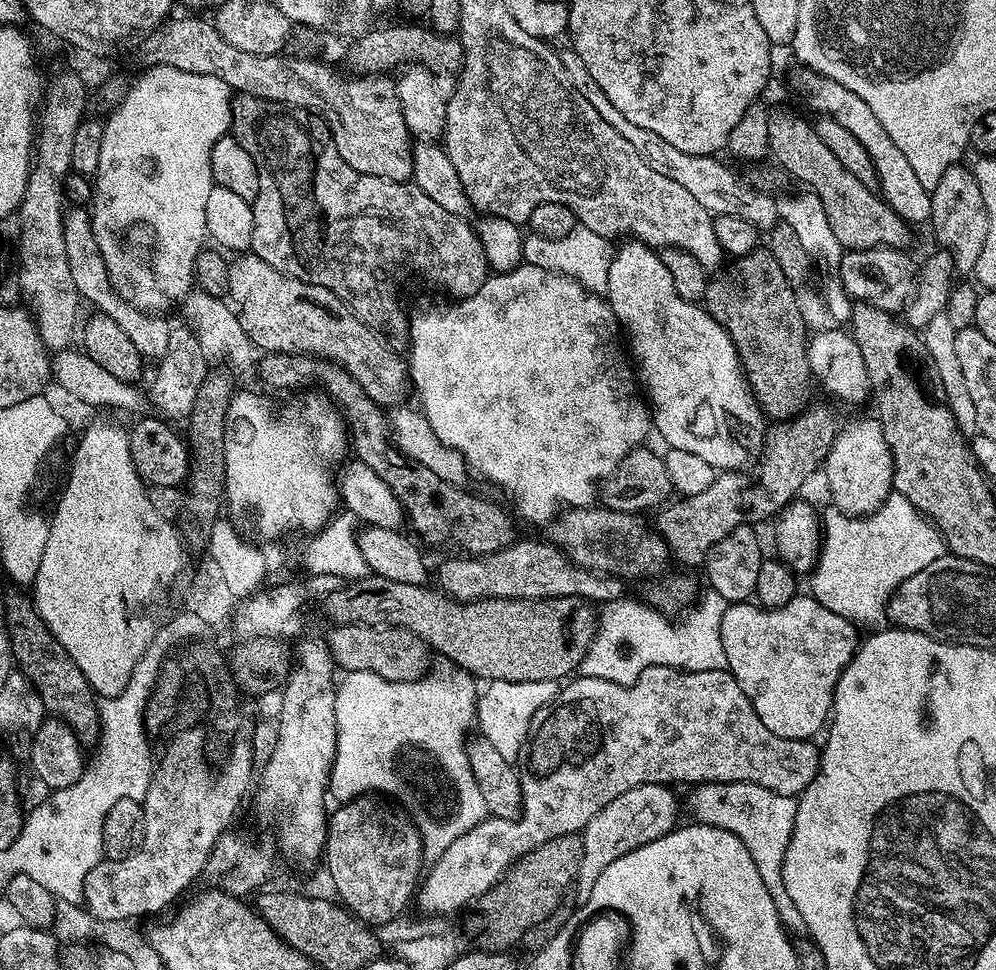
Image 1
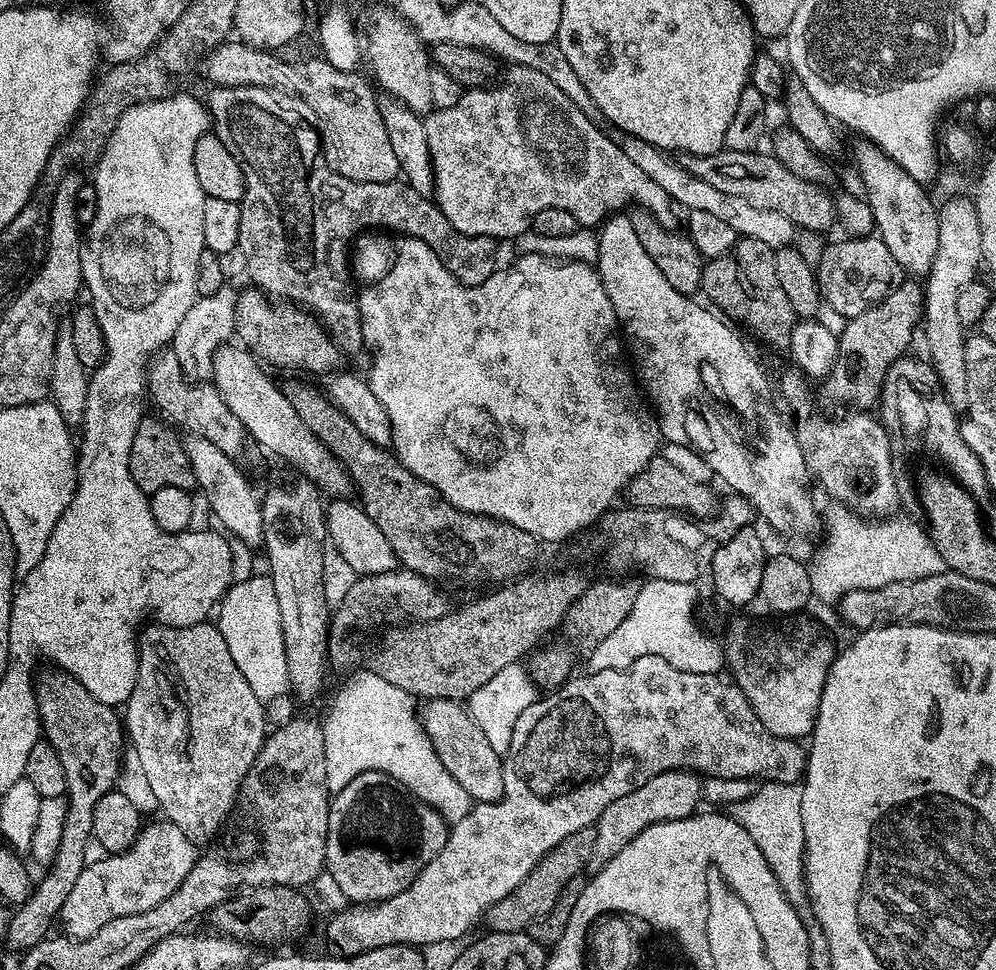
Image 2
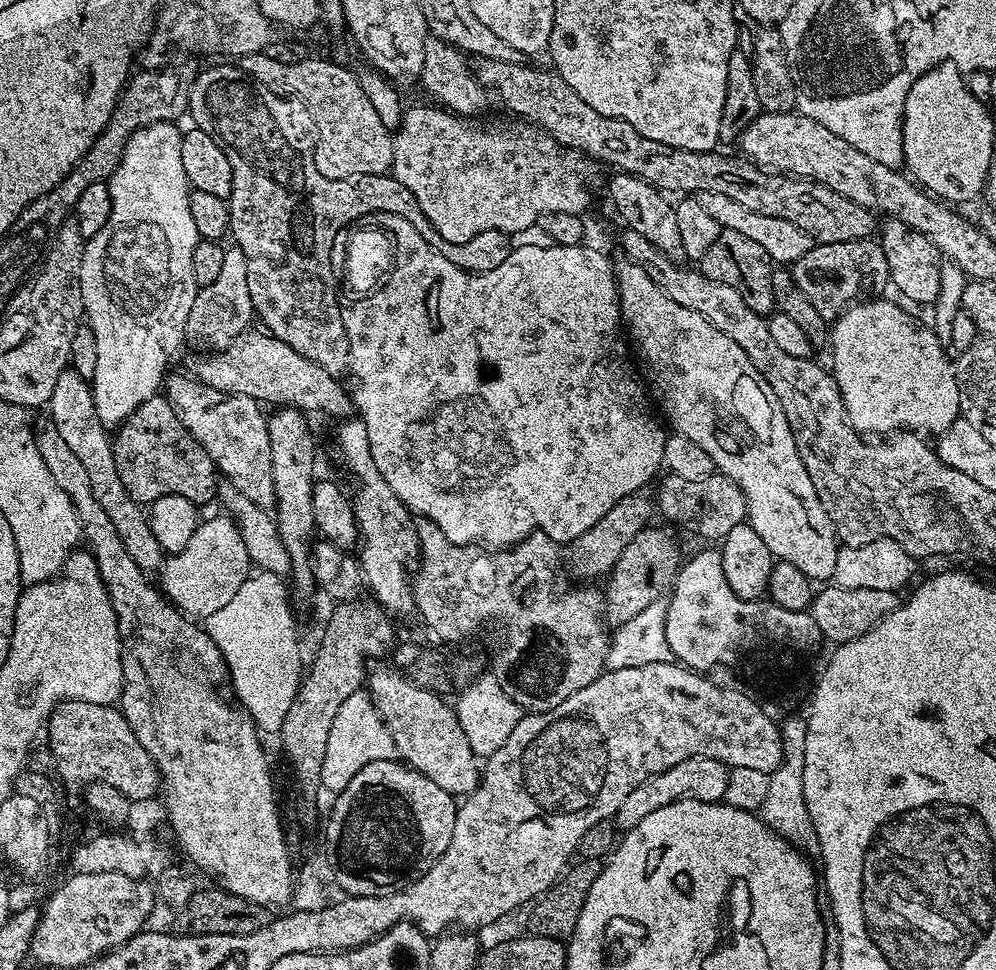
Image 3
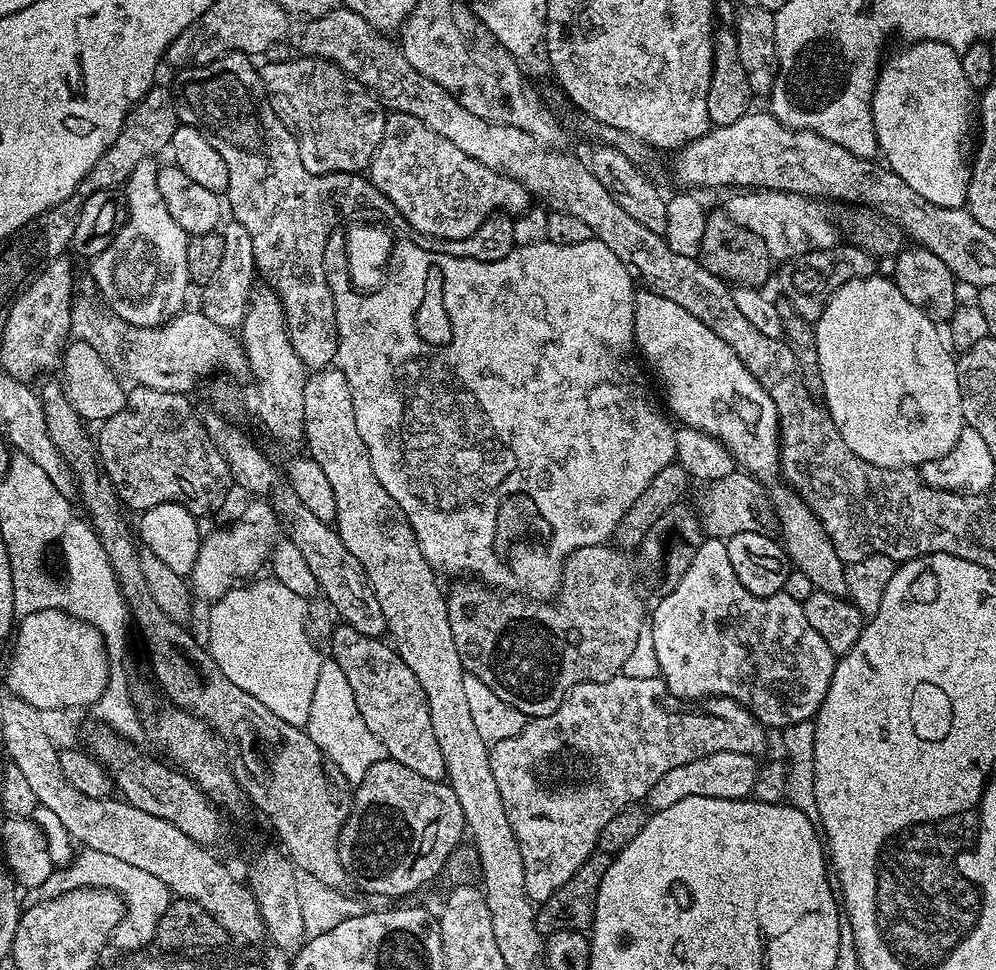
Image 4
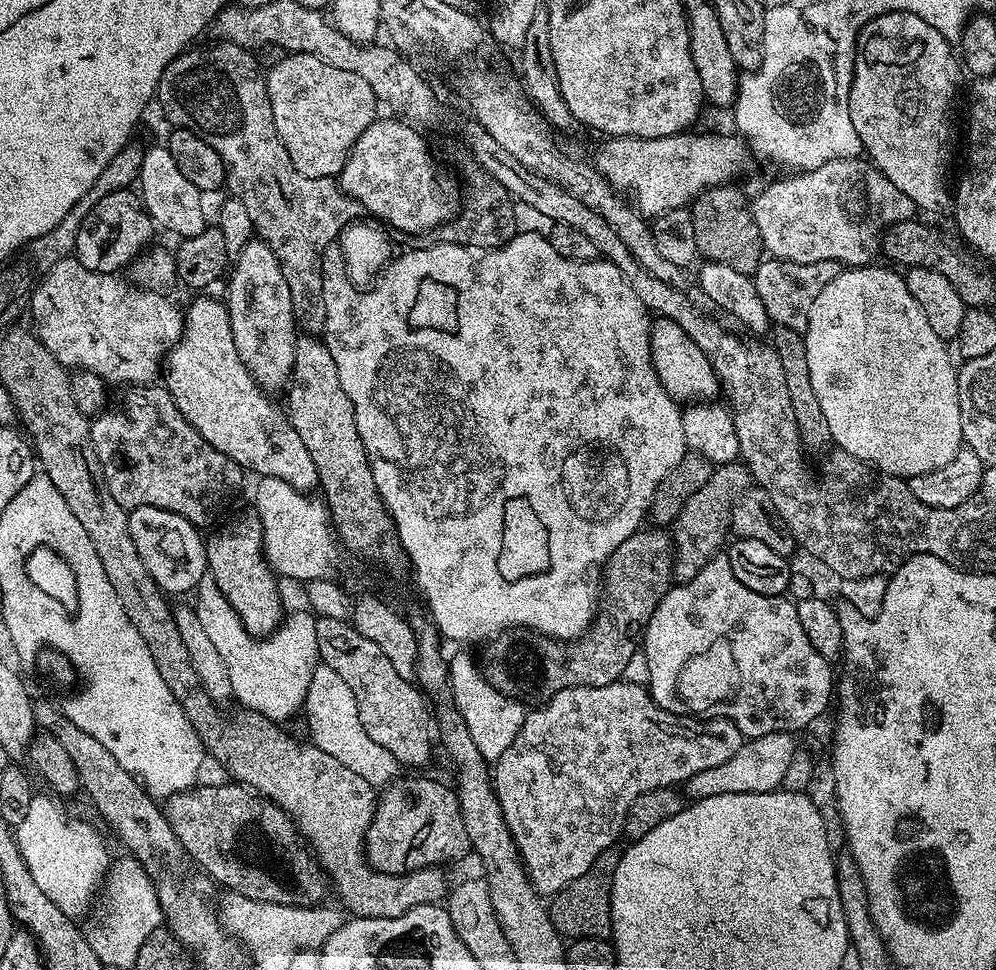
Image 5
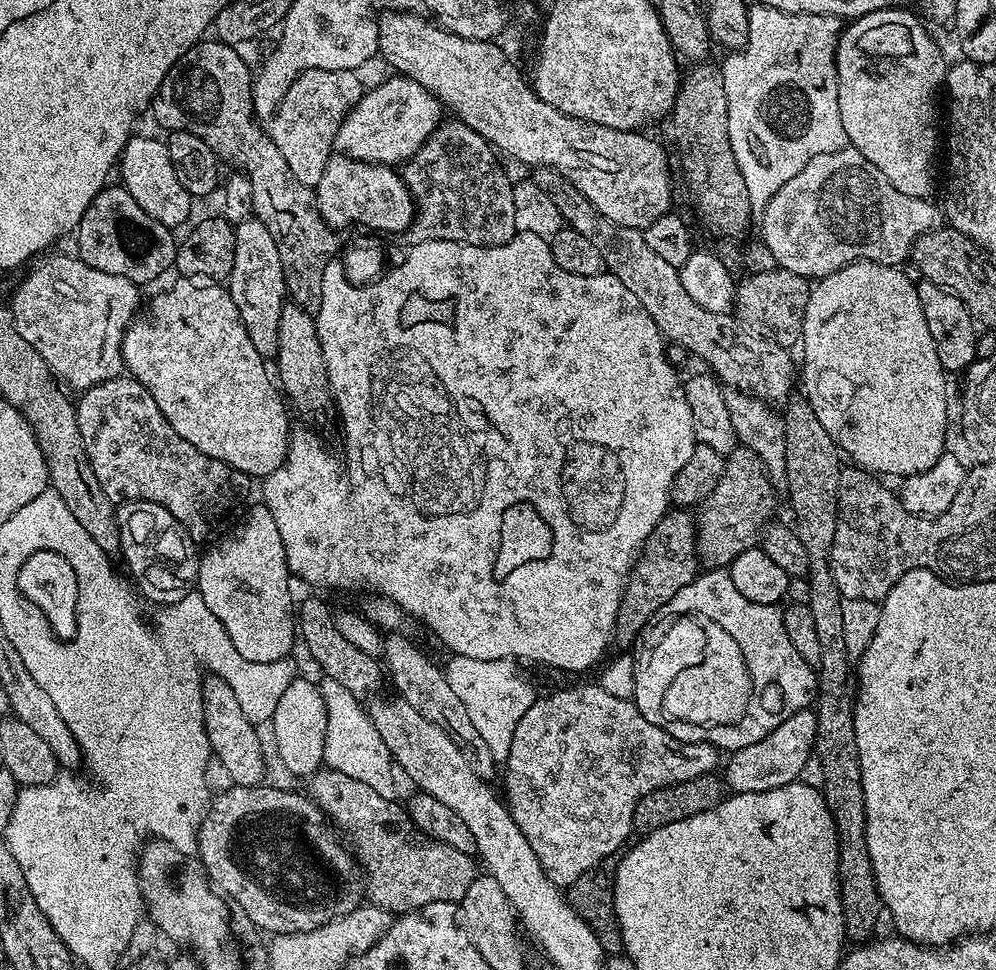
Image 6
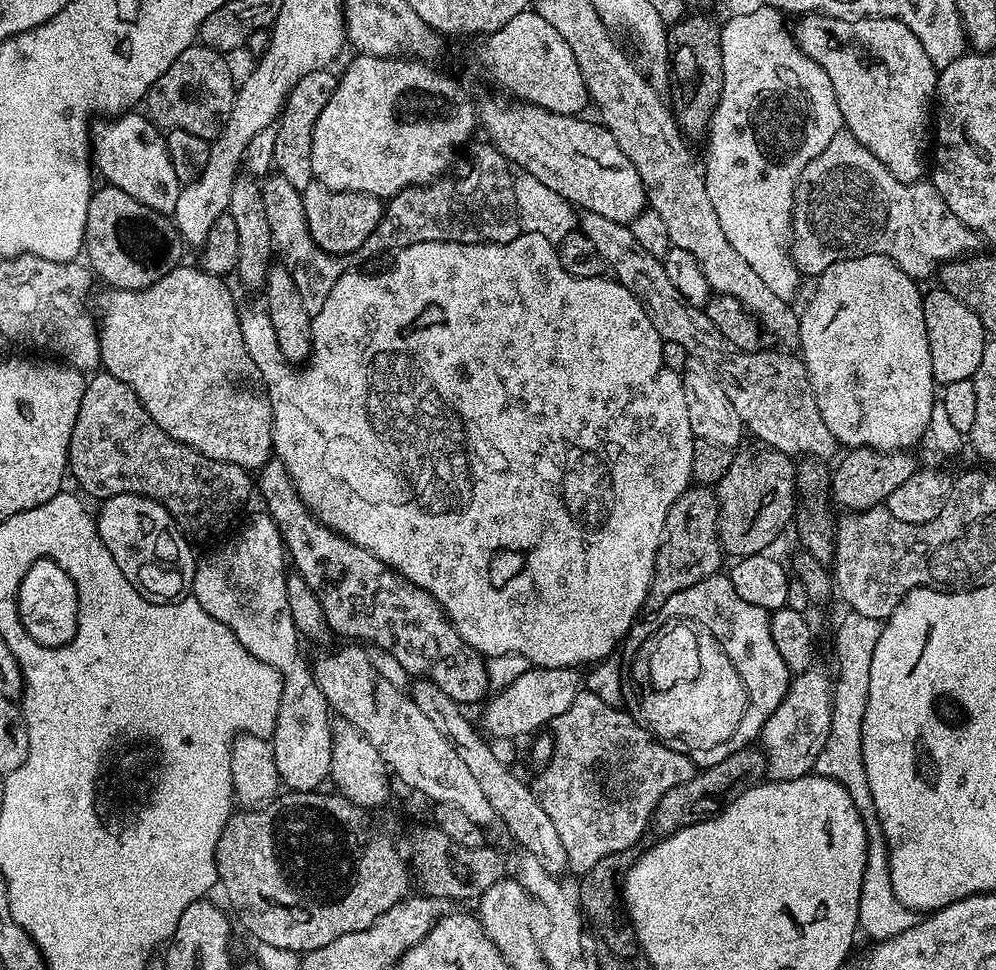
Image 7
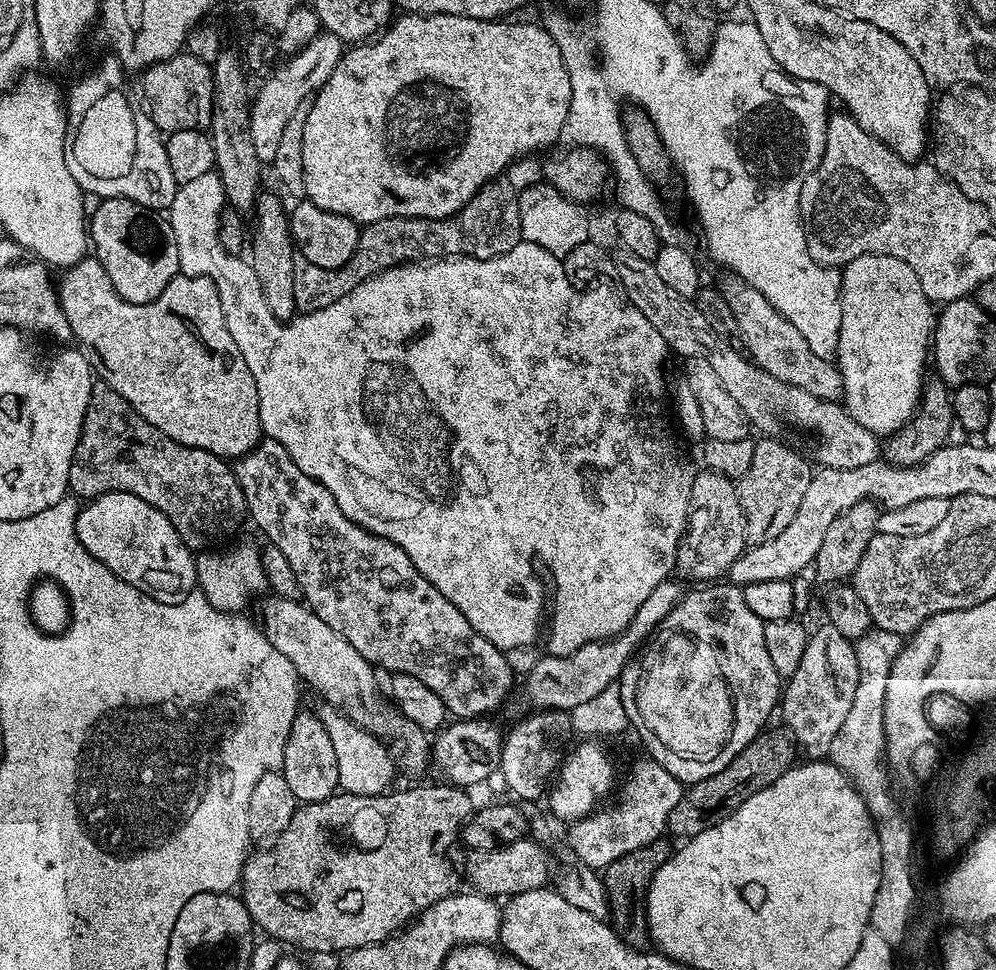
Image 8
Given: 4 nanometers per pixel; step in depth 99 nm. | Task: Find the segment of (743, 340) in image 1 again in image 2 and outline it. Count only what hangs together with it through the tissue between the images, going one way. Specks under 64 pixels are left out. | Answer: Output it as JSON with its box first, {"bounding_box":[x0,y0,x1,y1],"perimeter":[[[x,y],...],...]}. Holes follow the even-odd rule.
{"bounding_box":[699,236,798,346],"perimeter":[[[749,236],[739,237],[730,250],[705,263],[699,291],[708,295],[729,321],[745,324],[758,339],[768,344],[784,346],[798,317],[778,283],[778,274],[774,274],[775,257],[776,249],[766,246],[766,242]]]}

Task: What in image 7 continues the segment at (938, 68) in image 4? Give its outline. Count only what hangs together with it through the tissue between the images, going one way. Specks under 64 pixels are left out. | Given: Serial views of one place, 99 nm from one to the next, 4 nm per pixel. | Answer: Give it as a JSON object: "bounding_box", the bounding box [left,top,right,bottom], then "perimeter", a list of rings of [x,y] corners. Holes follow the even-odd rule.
{"bounding_box":[794,14,938,184],"perimeter":[[[804,14],[797,20],[800,21],[796,28],[794,24],[796,43],[811,60],[822,66],[822,70],[826,70],[838,98],[843,127],[854,134],[854,138],[858,138],[858,142],[862,142],[862,146],[866,146],[866,150],[870,150],[870,154],[874,154],[894,178],[904,184],[917,183],[923,177],[920,175],[926,172],[924,143],[930,140],[930,105],[934,100],[938,70],[930,62],[930,54],[922,50],[922,42],[914,38],[914,30],[900,20],[881,16],[837,18]]]}

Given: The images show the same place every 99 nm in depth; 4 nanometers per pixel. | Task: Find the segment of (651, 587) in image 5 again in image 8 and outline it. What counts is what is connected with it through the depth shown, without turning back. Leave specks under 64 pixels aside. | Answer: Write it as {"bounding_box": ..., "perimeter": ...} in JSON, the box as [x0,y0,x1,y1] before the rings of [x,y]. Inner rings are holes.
{"bounding_box":[674,470,746,582],"perimeter":[[[700,470],[692,477],[692,499],[688,524],[676,547],[674,572],[692,582],[716,582],[727,573],[728,568],[746,547],[744,539],[744,515],[738,502],[733,477],[717,472]]]}

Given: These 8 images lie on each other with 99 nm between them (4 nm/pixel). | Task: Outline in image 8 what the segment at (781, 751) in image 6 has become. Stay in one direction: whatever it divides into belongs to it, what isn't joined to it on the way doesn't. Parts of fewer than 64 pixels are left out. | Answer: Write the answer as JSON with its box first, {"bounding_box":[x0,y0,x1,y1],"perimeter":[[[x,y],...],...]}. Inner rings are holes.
{"bounding_box":[778,624,859,758],"perimeter":[[[821,624],[821,628],[811,629],[802,662],[798,662],[798,670],[787,677],[778,705],[778,716],[784,719],[783,727],[797,749],[803,755],[805,752],[808,758],[827,757],[830,742],[834,742],[834,734],[838,734],[850,710],[859,675],[853,641],[838,634],[833,624]]]}

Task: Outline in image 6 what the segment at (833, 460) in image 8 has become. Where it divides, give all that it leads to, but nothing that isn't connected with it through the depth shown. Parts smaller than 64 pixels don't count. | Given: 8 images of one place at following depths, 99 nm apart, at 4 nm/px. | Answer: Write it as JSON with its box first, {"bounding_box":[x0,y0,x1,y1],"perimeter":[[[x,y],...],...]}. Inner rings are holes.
{"bounding_box":[530,168,793,406],"perimeter":[[[538,168],[531,173],[530,179],[550,194],[550,202],[558,206],[558,214],[562,214],[565,225],[578,230],[578,234],[584,235],[597,248],[598,254],[602,254],[605,269],[616,276],[626,290],[634,290],[634,298],[638,298],[646,314],[654,318],[665,341],[677,340],[686,351],[701,356],[713,368],[709,369],[718,377],[719,383],[724,386],[729,384],[729,389],[747,392],[772,406],[787,401],[793,395],[793,353],[789,349],[747,330],[736,336],[738,321],[735,315],[711,313],[694,302],[679,280],[680,270],[670,266],[670,262],[664,261],[659,254],[654,254],[654,250],[650,250],[650,246],[646,246],[641,229],[618,226],[613,220],[605,218],[594,202],[562,178],[562,174],[552,168]]]}

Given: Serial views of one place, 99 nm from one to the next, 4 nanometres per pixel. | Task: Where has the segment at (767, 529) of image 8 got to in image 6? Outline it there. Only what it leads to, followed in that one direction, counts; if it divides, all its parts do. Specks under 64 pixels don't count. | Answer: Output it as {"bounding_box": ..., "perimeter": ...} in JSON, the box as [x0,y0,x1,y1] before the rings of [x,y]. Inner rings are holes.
{"bounding_box":[695,446,776,570],"perimeter":[[[737,446],[733,452],[727,453],[724,462],[724,473],[714,486],[711,494],[699,505],[695,513],[696,522],[696,556],[701,565],[708,570],[724,570],[731,565],[738,554],[757,547],[764,531],[764,525],[773,519],[772,511],[776,508],[776,492],[772,479],[768,477],[766,466],[762,466],[762,458],[754,454],[754,450]]]}

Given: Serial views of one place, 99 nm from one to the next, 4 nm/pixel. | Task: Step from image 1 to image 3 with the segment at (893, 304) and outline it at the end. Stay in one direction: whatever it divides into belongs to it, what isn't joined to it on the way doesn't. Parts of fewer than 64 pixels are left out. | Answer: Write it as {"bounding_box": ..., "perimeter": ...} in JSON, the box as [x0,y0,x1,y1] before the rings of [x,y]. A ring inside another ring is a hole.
{"bounding_box":[790,238,890,322],"perimeter":[[[872,238],[813,245],[809,252],[791,265],[790,271],[802,294],[806,294],[814,310],[818,310],[826,322],[835,321],[844,309],[853,304],[883,293],[880,291],[890,284],[886,254],[879,241]]]}

